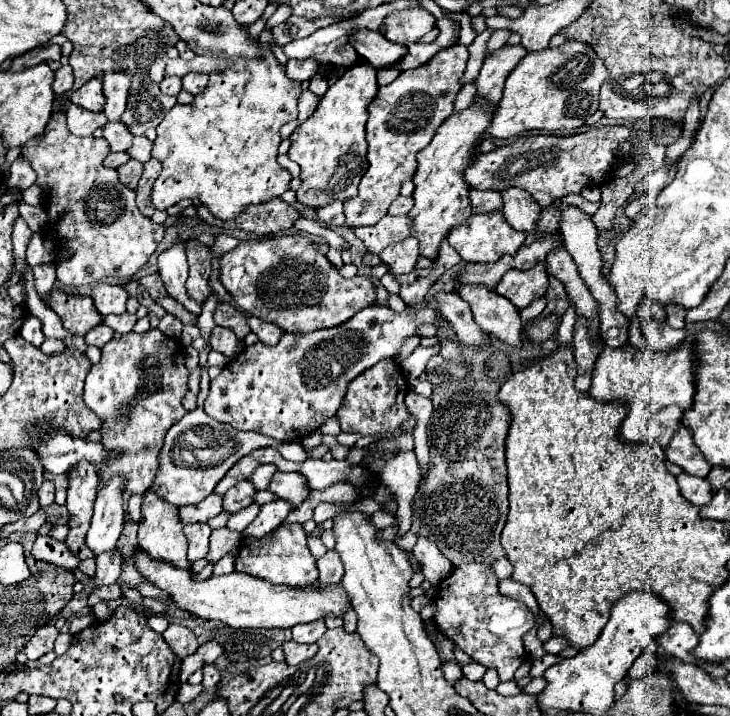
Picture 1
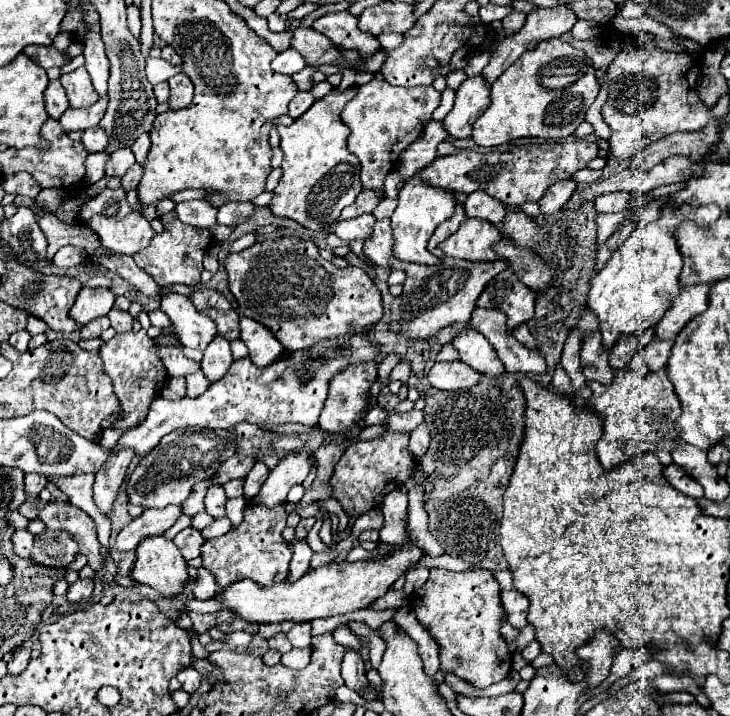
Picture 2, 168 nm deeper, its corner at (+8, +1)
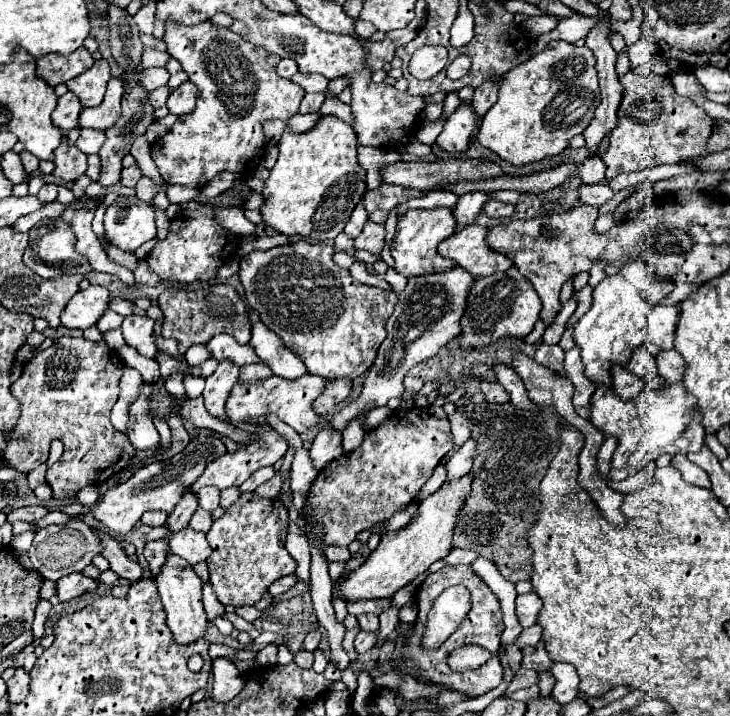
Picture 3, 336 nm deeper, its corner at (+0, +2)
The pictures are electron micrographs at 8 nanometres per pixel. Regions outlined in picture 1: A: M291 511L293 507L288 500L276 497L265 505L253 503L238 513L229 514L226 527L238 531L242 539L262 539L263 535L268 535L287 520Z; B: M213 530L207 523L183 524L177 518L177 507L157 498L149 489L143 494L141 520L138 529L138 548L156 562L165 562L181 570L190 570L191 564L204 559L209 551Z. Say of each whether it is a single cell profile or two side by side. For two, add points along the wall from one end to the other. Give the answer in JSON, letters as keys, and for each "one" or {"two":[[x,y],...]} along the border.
{"A":{"two":[[261,505],[256,515],[241,531],[241,534]]},"B":{"two":[[184,524],[182,531],[186,540],[186,555],[191,563]]}}

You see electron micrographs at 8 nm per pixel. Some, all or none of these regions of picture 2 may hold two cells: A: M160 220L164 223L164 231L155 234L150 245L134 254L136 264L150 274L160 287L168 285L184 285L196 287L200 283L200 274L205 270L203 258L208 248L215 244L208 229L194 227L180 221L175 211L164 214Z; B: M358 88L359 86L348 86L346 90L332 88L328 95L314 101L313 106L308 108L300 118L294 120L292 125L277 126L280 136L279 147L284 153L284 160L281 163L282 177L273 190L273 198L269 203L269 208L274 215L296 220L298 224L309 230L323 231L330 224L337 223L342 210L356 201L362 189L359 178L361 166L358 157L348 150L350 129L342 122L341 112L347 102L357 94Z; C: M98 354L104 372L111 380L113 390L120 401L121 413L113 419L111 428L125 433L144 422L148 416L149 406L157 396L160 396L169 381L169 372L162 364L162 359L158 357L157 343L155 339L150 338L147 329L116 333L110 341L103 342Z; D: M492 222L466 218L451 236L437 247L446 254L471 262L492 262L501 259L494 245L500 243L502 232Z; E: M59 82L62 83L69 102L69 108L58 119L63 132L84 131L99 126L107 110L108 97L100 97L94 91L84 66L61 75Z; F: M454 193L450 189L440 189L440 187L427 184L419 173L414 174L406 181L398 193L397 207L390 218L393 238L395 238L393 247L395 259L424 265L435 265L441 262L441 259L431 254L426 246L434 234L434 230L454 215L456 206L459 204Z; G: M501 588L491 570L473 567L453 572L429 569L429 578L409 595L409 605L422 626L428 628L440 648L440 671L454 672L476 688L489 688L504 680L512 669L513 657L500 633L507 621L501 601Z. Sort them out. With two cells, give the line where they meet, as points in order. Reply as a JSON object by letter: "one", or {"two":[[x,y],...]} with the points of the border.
{"A":"one","B":"one","C":"one","D":"one","E":{"two":[[101,97],[87,107],[69,107]]},"F":"one","G":"one"}

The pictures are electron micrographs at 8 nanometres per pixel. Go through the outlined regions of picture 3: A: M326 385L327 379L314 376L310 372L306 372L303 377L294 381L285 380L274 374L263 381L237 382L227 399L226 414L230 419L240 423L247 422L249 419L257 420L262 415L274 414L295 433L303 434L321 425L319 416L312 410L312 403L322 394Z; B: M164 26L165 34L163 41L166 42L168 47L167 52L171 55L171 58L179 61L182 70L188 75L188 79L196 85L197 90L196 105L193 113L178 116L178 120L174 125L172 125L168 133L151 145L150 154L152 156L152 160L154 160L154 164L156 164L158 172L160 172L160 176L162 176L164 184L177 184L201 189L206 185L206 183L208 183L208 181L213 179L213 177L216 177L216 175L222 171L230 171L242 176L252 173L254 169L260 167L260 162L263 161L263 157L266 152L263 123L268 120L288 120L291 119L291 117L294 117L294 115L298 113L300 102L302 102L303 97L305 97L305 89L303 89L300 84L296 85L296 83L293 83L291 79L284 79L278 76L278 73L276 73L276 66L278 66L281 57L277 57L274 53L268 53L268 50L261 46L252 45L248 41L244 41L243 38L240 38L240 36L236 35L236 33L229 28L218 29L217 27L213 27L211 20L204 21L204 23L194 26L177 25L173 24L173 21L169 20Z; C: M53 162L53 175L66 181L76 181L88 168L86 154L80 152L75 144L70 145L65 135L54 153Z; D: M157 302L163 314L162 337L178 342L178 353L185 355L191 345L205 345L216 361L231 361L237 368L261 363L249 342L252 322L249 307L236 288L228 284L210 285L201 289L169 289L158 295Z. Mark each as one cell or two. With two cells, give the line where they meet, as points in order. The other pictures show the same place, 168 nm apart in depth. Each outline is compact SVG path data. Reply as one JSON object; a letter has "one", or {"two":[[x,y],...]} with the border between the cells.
{"A":"one","B":"one","C":"one","D":{"two":[[248,343],[241,343],[231,334],[220,332],[216,333],[205,346]]}}

